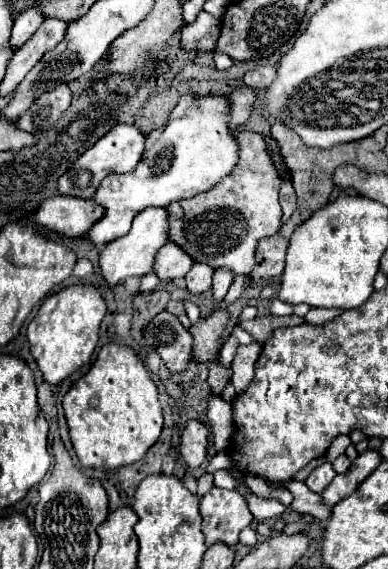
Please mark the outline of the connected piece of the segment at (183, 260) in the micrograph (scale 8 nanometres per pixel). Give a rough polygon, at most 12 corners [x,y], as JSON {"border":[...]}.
{"border":[[174,242],[160,248],[154,272],[162,280],[186,276],[194,260]]}

